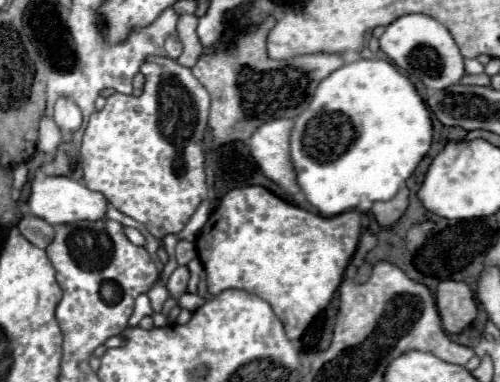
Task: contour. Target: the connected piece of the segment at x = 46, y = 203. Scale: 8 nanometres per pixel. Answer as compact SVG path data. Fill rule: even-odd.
M37 176L31 182L31 196L27 198L27 208L31 214L43 218L49 224L67 224L79 220L101 220L107 210L107 200L103 194L85 188L81 182L67 176Z

